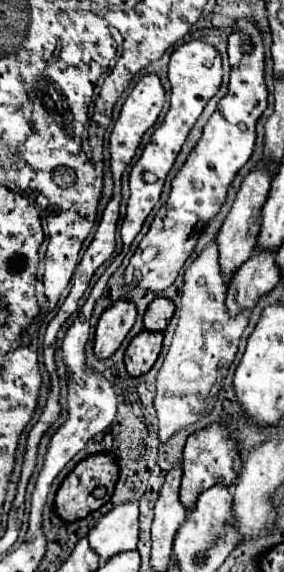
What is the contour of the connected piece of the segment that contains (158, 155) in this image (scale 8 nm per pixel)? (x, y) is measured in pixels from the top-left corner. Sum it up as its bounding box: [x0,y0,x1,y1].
[120,41,222,251]

